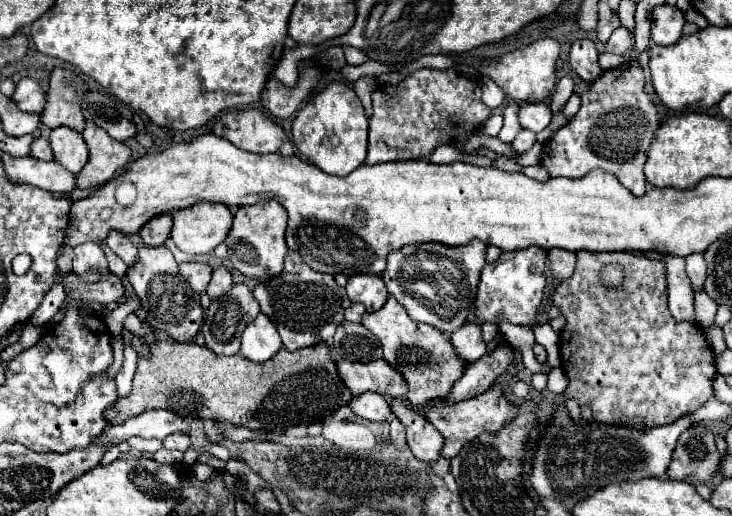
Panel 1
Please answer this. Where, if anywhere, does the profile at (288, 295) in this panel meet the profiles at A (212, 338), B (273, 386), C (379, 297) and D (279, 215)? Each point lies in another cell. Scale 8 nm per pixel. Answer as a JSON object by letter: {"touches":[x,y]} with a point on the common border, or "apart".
{"A":{"touches":[256,300]},"B":{"touches":[303,348]},"C":{"touches":[346,295]},"D":{"touches":[279,272]}}

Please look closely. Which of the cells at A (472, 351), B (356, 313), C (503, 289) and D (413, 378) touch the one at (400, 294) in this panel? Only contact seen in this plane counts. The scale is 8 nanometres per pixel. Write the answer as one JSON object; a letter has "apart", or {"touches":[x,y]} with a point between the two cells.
{"A":{"touches":[461,326]},"B":"apart","C":{"touches":[476,290]},"D":{"touches":[417,320]}}

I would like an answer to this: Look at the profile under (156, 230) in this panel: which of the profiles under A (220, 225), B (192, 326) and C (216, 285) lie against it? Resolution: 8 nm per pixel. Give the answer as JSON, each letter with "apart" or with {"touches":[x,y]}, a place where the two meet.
{"A":{"touches":[171,226]},"B":{"touches":[152,245]},"C":"apart"}

